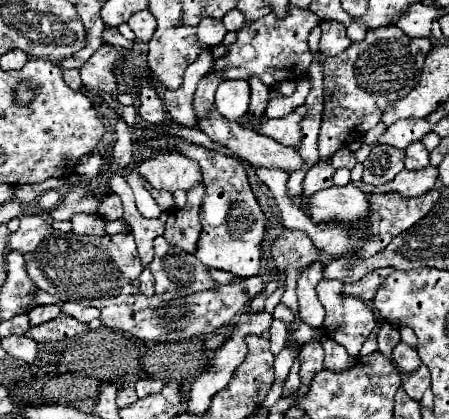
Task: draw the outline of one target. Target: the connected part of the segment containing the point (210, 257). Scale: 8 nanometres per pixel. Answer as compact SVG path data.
M180 141L180 143L164 143L160 147L134 147L134 153L138 161L158 153L158 151L180 151L188 155L190 159L198 161L202 167L204 183L206 183L206 197L202 203L202 235L198 241L196 257L212 269L222 269L228 271L236 277L252 277L260 273L260 243L264 237L264 227L266 227L266 215L260 209L248 179L246 179L246 169L242 163L234 157L228 157L218 151L210 151L206 147L194 145L190 141Z

